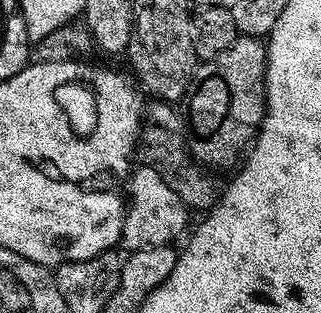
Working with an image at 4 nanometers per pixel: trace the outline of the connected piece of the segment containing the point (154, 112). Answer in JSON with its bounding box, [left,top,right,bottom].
[135,101,218,213]

